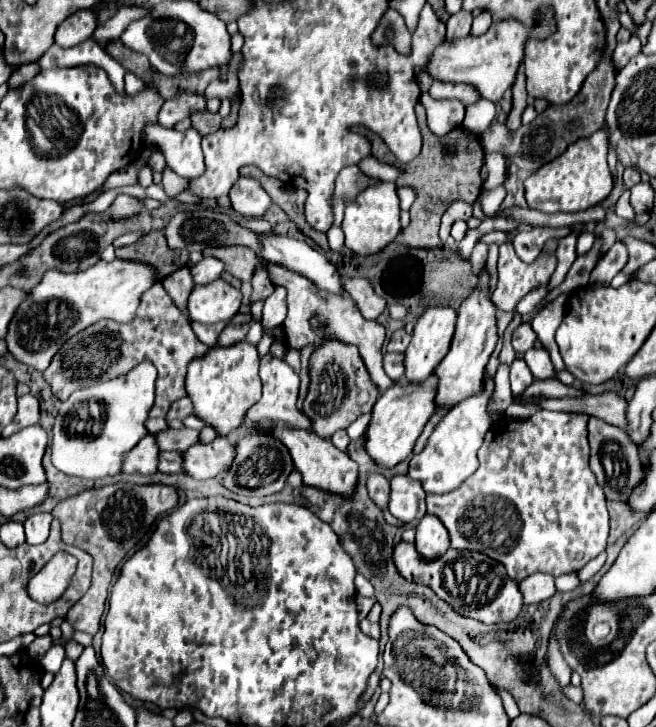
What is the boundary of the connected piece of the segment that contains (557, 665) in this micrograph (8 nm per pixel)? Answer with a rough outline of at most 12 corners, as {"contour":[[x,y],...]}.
{"contour":[[554,632],[548,644],[548,666],[552,676],[570,684],[570,666],[560,656]]}

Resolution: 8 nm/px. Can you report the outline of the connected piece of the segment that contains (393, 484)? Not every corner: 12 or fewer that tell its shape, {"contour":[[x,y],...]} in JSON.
{"contour":[[410,476],[390,480],[388,510],[404,524],[426,514],[426,492]]}

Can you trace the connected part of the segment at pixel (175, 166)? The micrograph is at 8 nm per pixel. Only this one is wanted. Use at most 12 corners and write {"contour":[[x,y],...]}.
{"contour":[[160,124],[142,130],[182,178],[204,172],[200,132]]}

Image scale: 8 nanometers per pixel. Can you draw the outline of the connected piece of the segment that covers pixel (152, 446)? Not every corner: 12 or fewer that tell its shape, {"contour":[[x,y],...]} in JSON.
{"contour":[[154,434],[124,458],[122,472],[156,474],[160,448]]}

